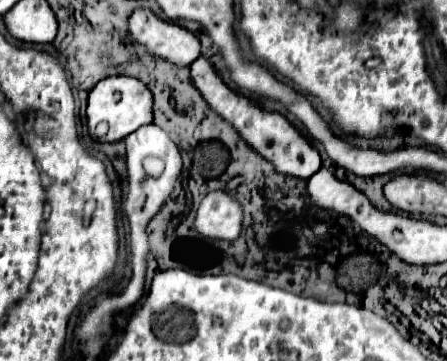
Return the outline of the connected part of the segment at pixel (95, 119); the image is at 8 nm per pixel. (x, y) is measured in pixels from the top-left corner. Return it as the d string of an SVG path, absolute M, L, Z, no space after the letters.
M131 76L105 78L89 92L89 104L87 104L89 136L97 142L119 142L137 128L153 122L151 106L153 106L153 96L141 80Z

